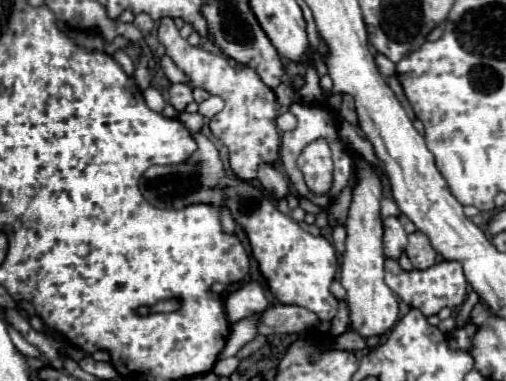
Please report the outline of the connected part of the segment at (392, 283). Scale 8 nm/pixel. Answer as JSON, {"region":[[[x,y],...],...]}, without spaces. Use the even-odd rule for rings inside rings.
{"region":[[[385,260],[385,284],[411,308],[421,310],[425,316],[437,314],[441,308],[459,308],[465,300],[465,276],[459,274],[459,262],[437,262],[435,266],[427,268],[427,270],[411,270],[405,272],[401,270],[399,262],[395,260]]]}

